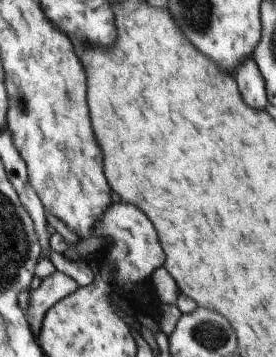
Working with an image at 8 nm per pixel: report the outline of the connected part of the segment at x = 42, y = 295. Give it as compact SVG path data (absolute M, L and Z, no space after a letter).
M58 270L44 279L36 290L31 291L29 307L26 309L26 318L31 328L31 333L39 341L39 331L45 314L56 303L79 289L77 282Z

